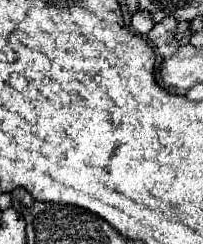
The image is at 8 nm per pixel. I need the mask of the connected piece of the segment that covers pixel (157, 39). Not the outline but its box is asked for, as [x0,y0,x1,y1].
[147,18,179,58]

